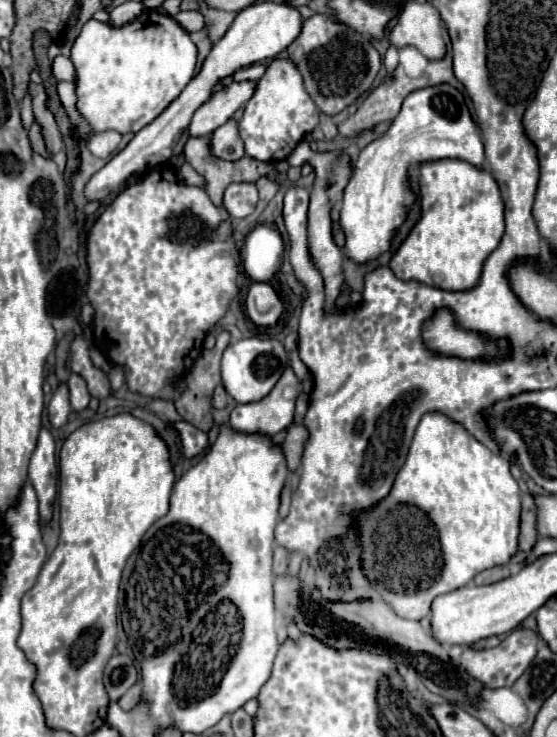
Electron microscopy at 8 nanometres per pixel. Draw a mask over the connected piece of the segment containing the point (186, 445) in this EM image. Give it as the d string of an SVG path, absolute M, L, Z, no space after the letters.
M181 421L175 427L179 431L181 445L183 445L183 451L187 457L195 457L197 453L201 453L207 447L207 435L203 431L199 431L197 427L193 427L191 423Z

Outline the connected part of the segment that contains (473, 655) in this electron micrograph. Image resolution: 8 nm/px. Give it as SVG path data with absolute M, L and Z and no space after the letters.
M515 629L493 649L475 651L475 649L467 647L461 655L461 663L467 669L467 673L475 675L475 679L479 679L481 683L485 683L491 689L499 689L499 687L513 685L523 675L523 671L527 669L527 665L531 663L531 659L535 655L537 655L537 633L533 633L529 629Z

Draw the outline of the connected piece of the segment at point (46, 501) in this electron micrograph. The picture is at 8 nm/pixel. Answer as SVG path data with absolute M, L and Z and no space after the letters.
M41 429L39 433L39 441L29 463L29 481L33 483L39 497L39 515L47 525L53 517L53 503L58 483L55 441L47 429Z

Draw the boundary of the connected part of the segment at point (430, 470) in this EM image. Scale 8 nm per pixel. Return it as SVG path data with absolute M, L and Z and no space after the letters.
M427 413L427 415L423 415L421 423L417 425L413 443L411 443L411 447L409 447L407 461L405 461L405 465L401 467L401 471L397 473L391 493L387 495L385 501L381 501L377 507L373 507L373 509L361 519L363 567L365 567L365 571L367 571L367 577L371 579L373 589L375 589L383 599L387 599L387 603L391 603L391 607L395 609L397 615L403 615L405 619L417 619L417 621L419 621L419 619L431 615L431 603L433 603L435 597L439 597L439 595L443 595L443 593L449 593L449 591L453 591L453 589L465 587L477 573L481 573L481 571L485 571L485 569L491 569L491 567L497 567L497 565L507 565L507 563L511 561L511 557L517 555L517 551L519 551L519 525L521 525L521 491L519 491L519 485L517 485L517 481L513 479L511 471L509 471L507 459L503 459L501 455L493 453L493 451L491 451L489 447L485 447L483 443L479 443L479 441L475 441L475 439L469 439L467 431L465 431L461 425L449 421L445 415Z

